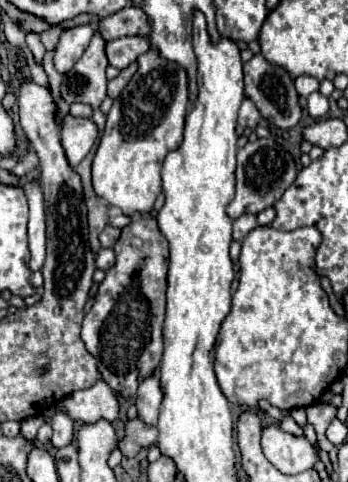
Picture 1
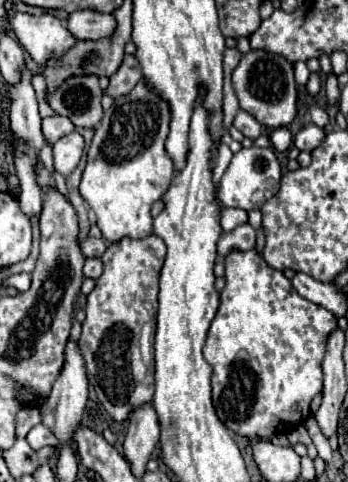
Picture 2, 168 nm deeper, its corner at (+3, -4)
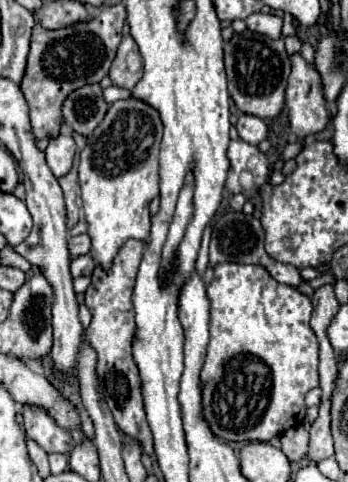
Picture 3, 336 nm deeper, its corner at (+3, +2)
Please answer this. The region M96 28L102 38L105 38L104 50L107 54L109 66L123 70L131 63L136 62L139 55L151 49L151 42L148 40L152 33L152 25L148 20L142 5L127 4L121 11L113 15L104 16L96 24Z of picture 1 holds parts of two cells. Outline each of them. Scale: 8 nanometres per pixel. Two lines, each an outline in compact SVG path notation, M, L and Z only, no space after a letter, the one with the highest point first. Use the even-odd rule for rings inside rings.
M129 3L121 11L100 18L96 28L105 41L128 36L145 37L148 40L152 33L152 25L143 6Z
M128 36L106 41L104 50L107 54L109 66L123 70L136 62L139 55L151 49L151 42L145 37Z

